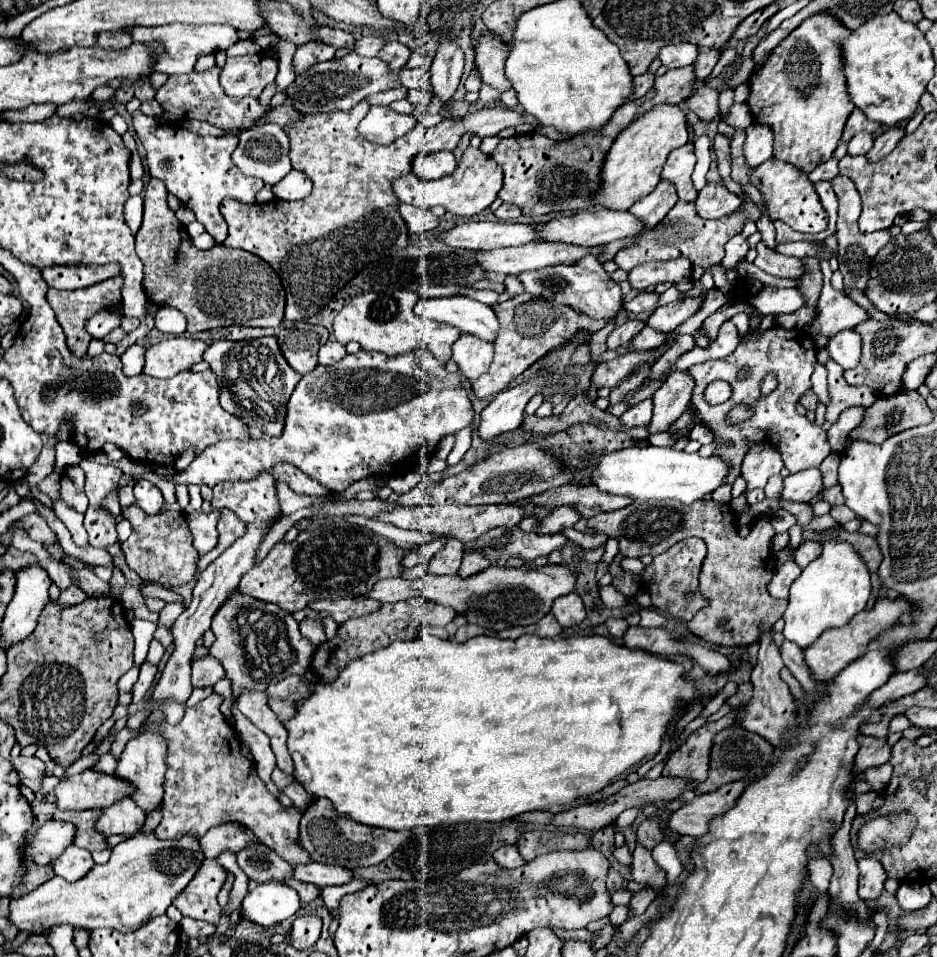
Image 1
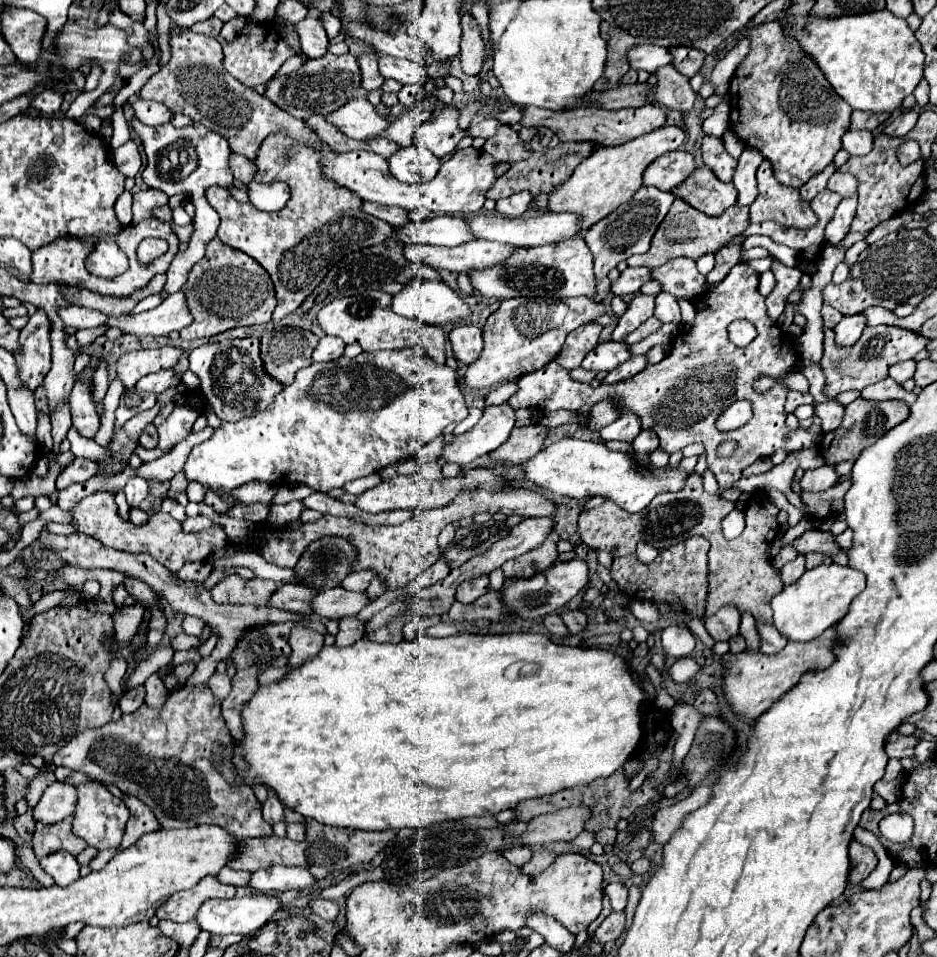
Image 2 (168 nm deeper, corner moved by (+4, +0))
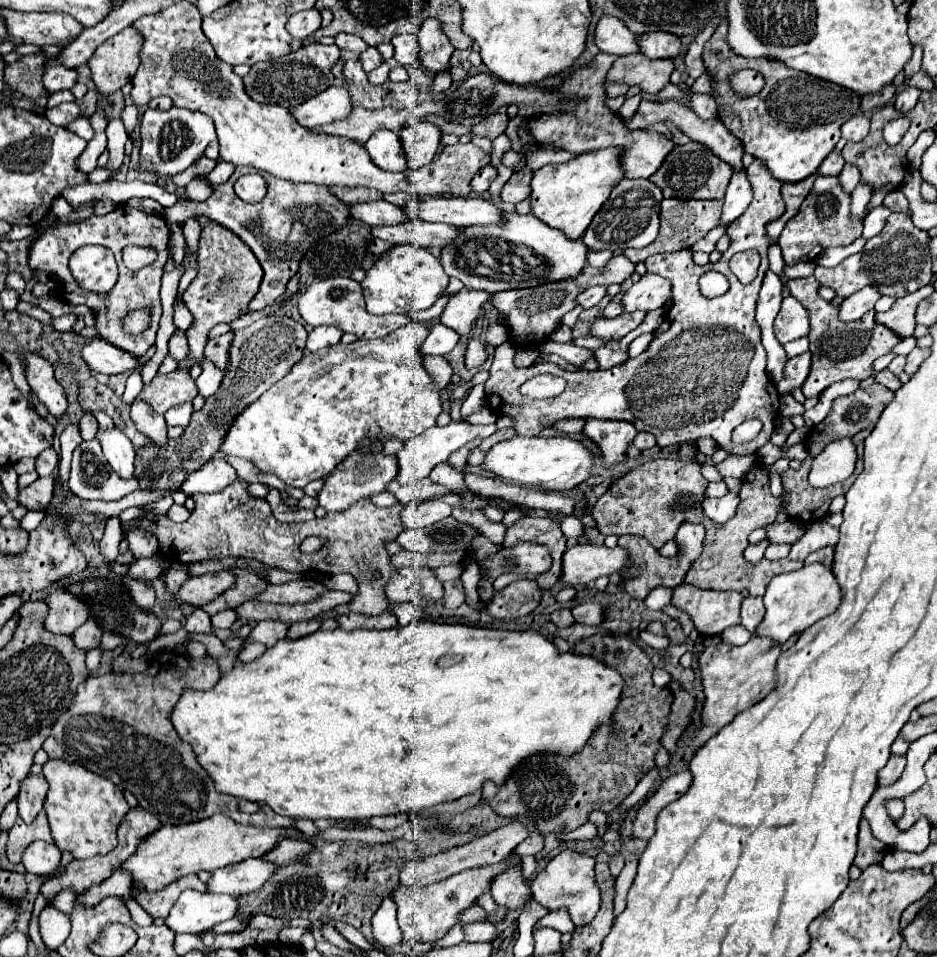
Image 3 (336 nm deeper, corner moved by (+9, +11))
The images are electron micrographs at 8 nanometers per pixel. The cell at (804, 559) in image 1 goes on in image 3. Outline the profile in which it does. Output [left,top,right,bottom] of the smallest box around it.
[804,547,834,565]

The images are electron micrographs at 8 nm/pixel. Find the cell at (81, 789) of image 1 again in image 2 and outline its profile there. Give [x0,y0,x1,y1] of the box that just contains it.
[33,782,77,824]

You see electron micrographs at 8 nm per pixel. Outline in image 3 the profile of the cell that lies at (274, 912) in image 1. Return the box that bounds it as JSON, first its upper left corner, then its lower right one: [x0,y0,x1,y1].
[166,889,238,933]

